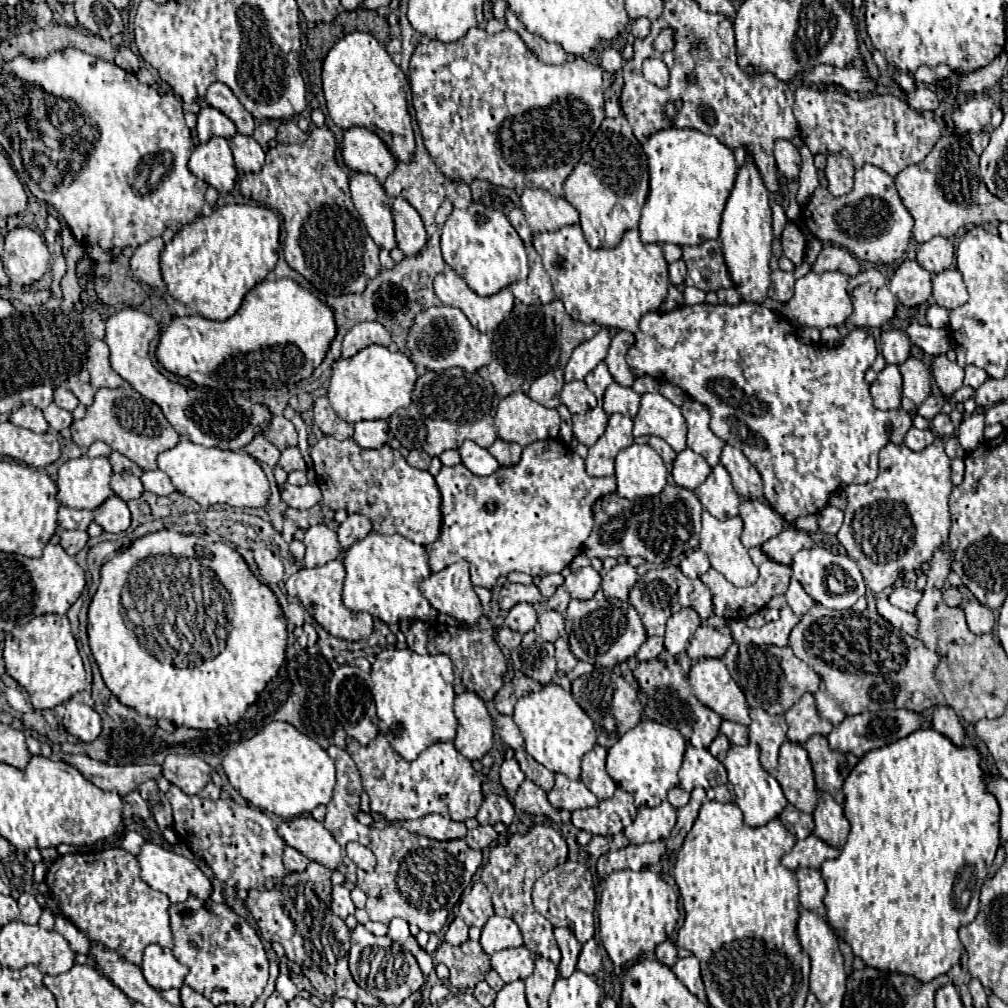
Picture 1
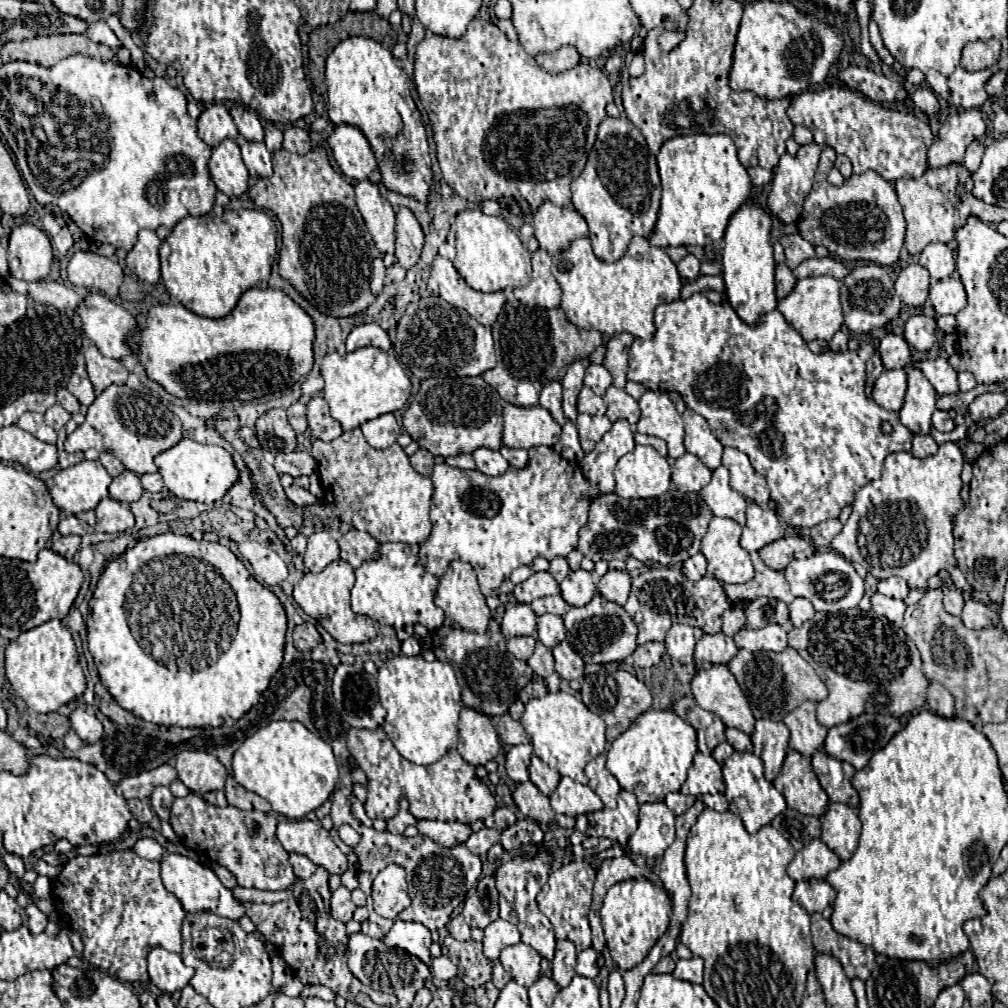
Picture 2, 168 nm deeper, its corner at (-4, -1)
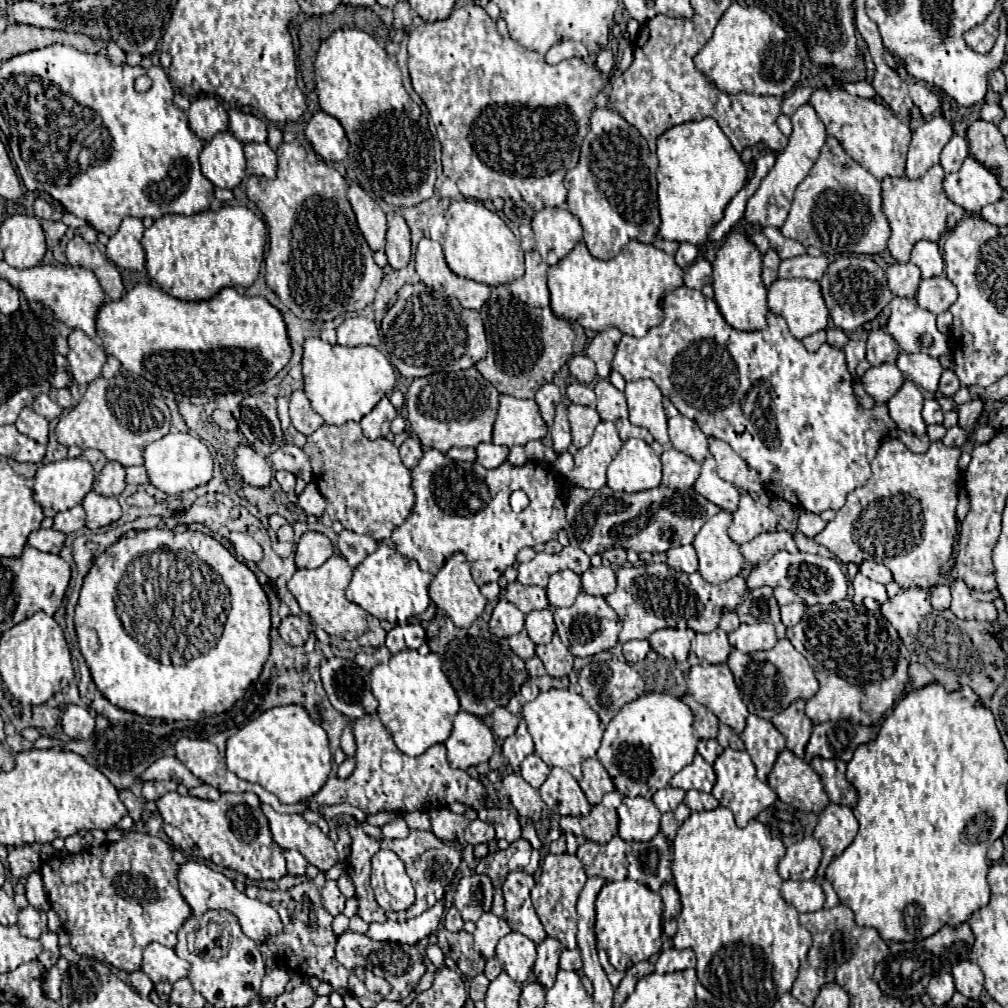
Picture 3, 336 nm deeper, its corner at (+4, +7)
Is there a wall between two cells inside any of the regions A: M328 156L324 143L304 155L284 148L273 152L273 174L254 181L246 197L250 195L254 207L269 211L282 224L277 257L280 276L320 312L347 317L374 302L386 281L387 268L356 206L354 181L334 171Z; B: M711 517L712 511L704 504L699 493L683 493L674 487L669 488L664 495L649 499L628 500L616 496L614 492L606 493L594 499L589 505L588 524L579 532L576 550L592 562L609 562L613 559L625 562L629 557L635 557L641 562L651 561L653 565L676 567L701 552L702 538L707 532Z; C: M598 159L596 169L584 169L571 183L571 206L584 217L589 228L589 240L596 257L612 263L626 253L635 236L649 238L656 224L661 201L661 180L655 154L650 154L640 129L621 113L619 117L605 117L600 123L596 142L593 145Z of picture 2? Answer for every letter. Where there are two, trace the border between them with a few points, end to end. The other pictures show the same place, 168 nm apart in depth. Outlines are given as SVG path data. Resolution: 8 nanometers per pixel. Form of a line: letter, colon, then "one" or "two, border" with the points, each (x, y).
A: one
B: one
C: one

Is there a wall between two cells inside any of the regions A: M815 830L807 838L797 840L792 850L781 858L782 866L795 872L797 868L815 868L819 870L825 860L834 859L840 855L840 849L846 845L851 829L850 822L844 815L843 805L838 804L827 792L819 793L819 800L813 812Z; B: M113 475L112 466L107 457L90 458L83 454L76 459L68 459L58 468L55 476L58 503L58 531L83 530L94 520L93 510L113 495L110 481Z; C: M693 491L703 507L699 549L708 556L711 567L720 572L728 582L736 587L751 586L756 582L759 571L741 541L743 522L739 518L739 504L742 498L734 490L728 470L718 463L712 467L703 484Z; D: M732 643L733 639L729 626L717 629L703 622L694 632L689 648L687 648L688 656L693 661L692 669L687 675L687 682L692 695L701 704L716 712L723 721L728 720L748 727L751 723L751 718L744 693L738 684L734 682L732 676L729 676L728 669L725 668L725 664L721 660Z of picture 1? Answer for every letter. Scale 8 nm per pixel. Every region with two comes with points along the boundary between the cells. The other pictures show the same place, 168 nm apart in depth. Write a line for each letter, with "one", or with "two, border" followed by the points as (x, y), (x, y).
A: two, border (813, 834), (826, 842), (839, 849)
B: two, border (61, 505), (85, 508), (92, 511)
C: two, border (703, 509), (705, 508), (720, 519), (734, 515), (738, 516)
D: two, border (720, 659), (718, 657), (704, 657), (693, 661)

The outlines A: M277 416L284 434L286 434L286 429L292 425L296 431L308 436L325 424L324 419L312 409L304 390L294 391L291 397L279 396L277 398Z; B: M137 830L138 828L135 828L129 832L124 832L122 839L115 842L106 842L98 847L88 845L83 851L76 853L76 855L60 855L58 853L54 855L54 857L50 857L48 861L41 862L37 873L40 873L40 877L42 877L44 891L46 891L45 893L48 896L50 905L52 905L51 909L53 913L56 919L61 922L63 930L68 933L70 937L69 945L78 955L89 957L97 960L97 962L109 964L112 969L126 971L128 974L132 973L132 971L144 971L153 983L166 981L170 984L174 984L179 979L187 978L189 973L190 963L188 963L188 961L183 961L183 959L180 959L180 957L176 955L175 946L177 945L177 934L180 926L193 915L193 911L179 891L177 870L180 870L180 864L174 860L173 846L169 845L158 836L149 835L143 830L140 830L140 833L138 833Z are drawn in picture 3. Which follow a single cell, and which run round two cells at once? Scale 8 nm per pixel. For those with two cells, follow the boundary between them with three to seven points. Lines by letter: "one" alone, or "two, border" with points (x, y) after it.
A: two, border (289, 397), (288, 416), (291, 424)
B: two, border (174, 948), (156, 941), (152, 942), (142, 952), (141, 969)

